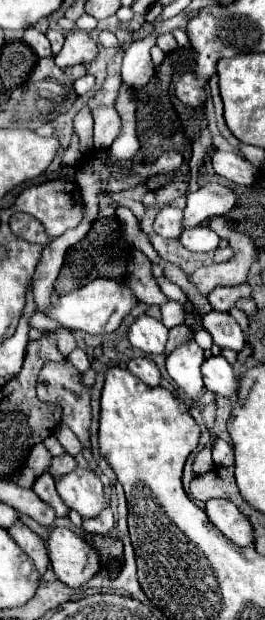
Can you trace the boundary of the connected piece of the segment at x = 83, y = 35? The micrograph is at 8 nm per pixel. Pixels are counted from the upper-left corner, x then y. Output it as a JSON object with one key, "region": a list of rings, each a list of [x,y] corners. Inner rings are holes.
{"region":[[[74,29],[66,33],[66,43],[62,51],[54,57],[54,61],[58,67],[72,67],[78,63],[88,63],[96,59],[96,55],[98,55],[98,43],[86,31]]]}

